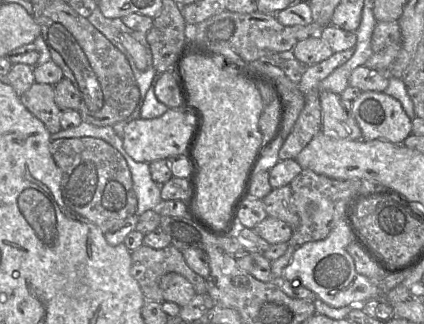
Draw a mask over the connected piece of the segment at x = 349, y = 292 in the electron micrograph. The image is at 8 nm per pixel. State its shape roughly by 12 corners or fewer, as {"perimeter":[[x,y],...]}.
{"perimeter":[[348,217],[295,250],[282,278],[333,308],[386,297],[347,252]]}

